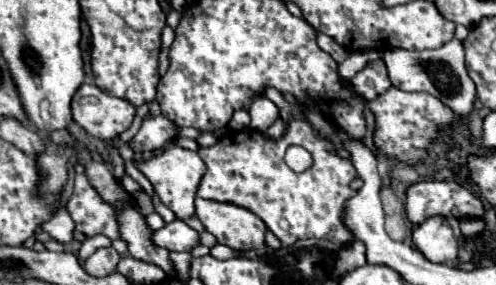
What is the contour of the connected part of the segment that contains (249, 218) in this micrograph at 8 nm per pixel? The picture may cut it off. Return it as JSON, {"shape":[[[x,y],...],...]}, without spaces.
{"shape":[[[197,198],[195,208],[205,230],[209,230],[219,244],[239,252],[265,248],[267,226],[251,210],[205,198]]]}

